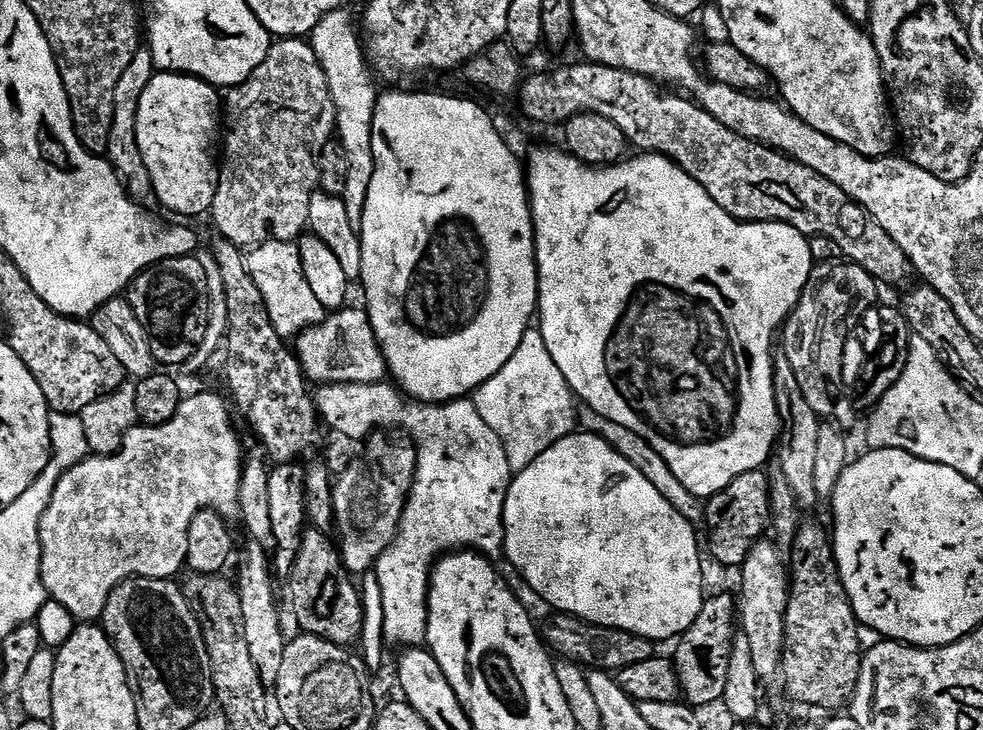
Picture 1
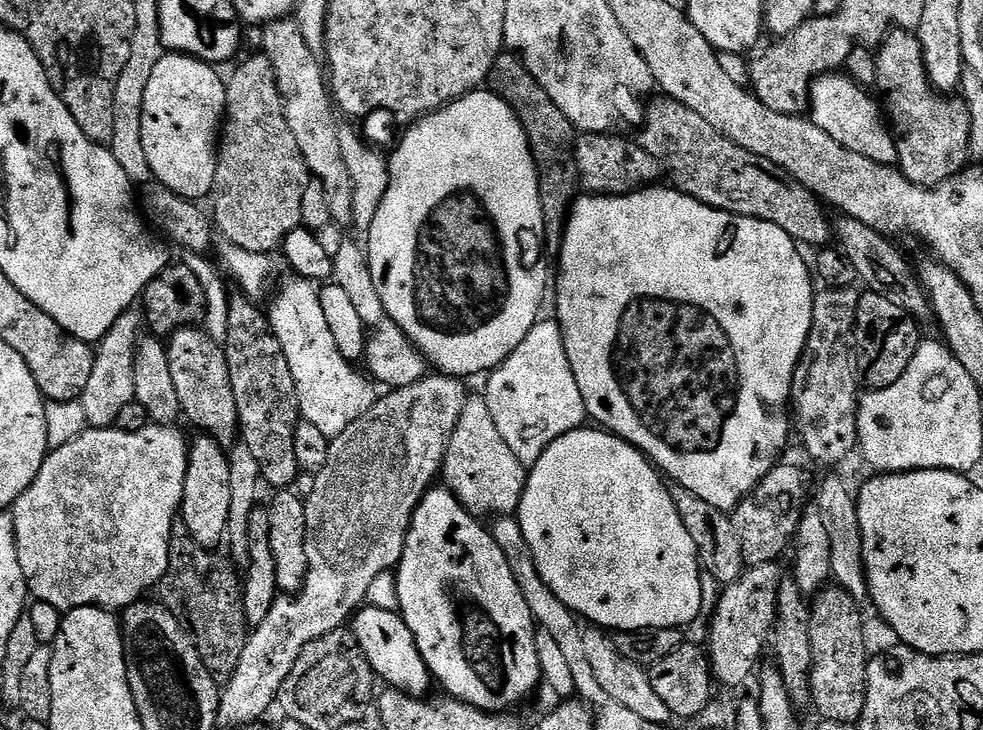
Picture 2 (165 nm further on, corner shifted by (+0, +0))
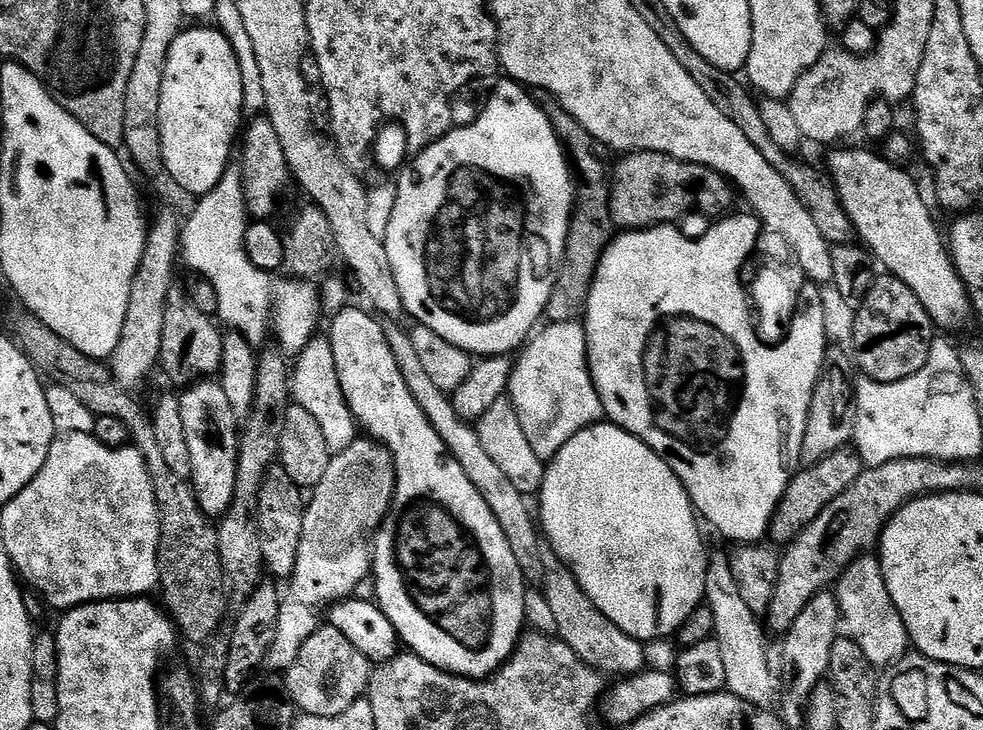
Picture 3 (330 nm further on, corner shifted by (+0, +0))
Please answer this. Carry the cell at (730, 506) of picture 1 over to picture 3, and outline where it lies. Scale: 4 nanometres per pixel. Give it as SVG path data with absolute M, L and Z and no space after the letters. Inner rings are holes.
M851 447L830 454L813 468L797 471L792 481L788 483L786 494L780 499L776 512L772 515L771 539L776 539L781 546L787 546L793 540L797 540L808 529L810 522L814 522L818 514L822 514L822 510L830 506L830 502L839 498L859 478L861 471L860 454Z

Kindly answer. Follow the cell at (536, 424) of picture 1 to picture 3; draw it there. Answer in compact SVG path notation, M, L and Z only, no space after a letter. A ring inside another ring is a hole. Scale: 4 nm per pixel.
M571 320L561 324L549 323L547 327L545 332L537 331L519 353L520 361L515 361L512 377L508 380L507 395L516 407L518 422L522 422L522 430L526 430L530 446L534 446L534 454L538 454L540 460L550 462L558 454L558 450L562 450L562 446L566 446L570 438L574 438L574 434L592 424L601 423L605 415L602 402L598 398L598 390L588 369L588 343L583 323Z

